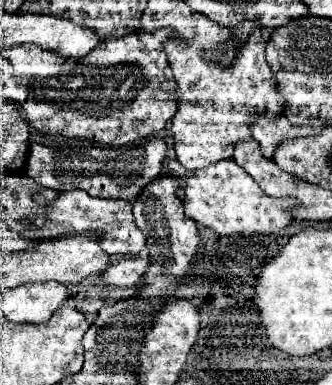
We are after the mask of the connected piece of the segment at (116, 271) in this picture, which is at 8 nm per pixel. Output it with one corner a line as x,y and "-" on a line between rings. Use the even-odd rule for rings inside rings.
147,256
127,258
127,260
121,260
119,264
109,266
99,278
105,284
107,284
107,280
115,280
117,282
117,288
135,286
139,282
139,278
147,272
147,264
149,264
149,258

